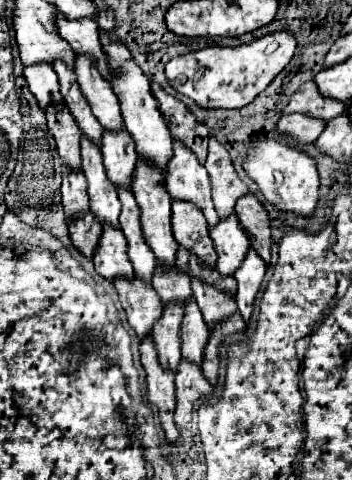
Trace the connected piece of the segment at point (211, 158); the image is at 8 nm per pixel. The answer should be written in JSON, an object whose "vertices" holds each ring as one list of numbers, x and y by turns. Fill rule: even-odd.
{"vertices":[[213,136,209,140,209,156,207,156,205,168,211,178,215,210,219,214,219,218,223,220,233,214,235,202,239,198,243,198,249,192,249,188,237,176,227,150]]}

